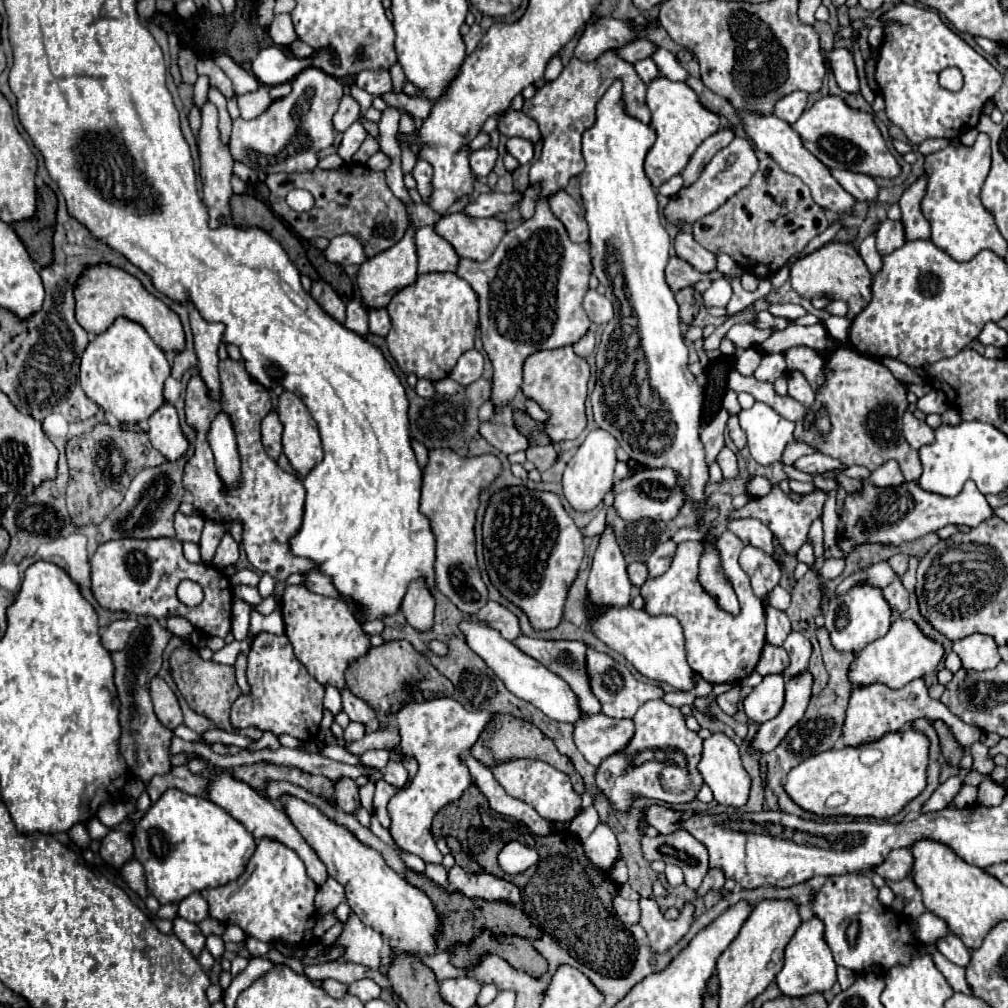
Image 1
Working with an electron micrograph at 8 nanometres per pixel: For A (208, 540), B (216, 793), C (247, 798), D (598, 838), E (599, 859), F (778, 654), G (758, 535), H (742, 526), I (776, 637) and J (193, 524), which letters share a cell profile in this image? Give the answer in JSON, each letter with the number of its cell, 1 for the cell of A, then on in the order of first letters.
{"A":1,"B":2,"C":2,"D":3,"E":3,"F":4,"G":5,"H":5,"I":6,"J":7}

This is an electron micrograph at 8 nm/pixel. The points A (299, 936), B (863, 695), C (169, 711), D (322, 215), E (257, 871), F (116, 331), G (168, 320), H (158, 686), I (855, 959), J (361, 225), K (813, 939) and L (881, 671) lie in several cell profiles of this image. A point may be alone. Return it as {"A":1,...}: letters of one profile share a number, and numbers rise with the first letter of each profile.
{"A":1,"B":2,"C":3,"D":4,"E":1,"F":5,"G":6,"H":3,"I":7,"J":4,"K":8,"L":9}

